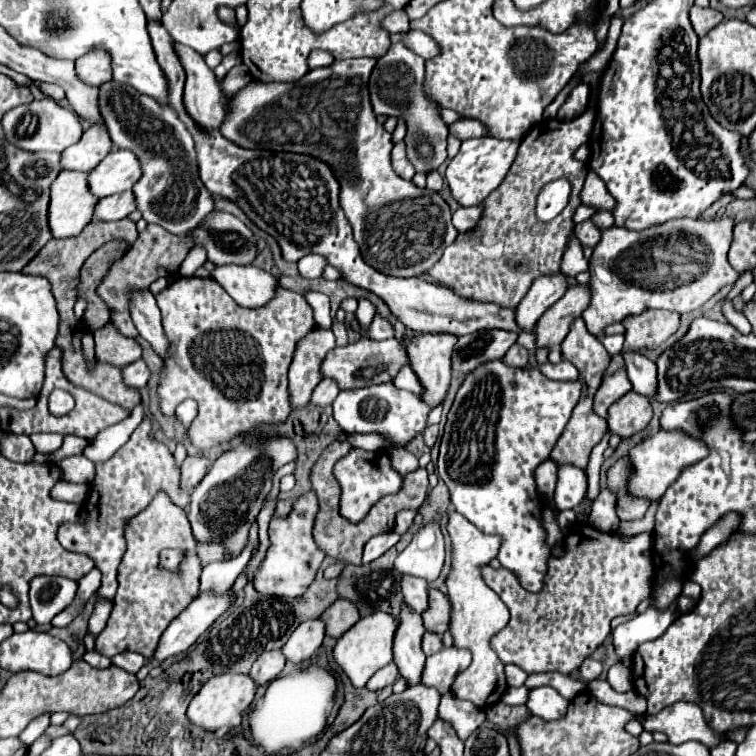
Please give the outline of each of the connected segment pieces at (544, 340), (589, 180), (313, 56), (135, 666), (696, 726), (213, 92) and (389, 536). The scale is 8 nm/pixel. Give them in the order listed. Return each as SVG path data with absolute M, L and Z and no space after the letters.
M576 285L574 289L568 289L538 319L534 329L536 347L550 349L554 345L560 345L566 339L572 321L582 315L582 309L586 309L588 303L590 303L590 291L586 285Z
M588 169L588 177L586 177L586 183L582 187L582 193L580 193L580 199L584 205L588 207L594 207L594 209L606 209L606 211L612 211L614 209L614 199L612 195L608 193L604 181Z
M314 51L314 53L310 53L310 57L308 57L308 67L310 69L316 69L316 67L326 67L326 65L330 65L334 59L330 57L330 53L326 53L326 51Z
M122 651L116 657L112 657L110 661L112 661L112 665L122 667L122 669L126 669L130 673L136 673L146 663L146 659L142 655L138 655L138 653L134 653L134 651Z
M674 703L660 711L654 717L638 715L646 731L662 731L666 733L670 743L684 743L684 741L700 741L706 747L714 747L718 743L718 737L708 729L706 719L702 715L702 709L694 703Z
M174 43L176 55L186 71L184 105L188 115L204 129L218 129L224 117L224 95L212 69L194 49Z
M390 531L390 533L382 533L382 535L376 535L372 537L366 547L364 547L364 561L370 563L374 559L378 559L380 555L384 555L390 547L394 547L398 543L400 535L396 531Z

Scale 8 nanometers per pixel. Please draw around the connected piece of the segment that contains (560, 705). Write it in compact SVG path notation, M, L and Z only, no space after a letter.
M548 685L530 689L528 701L526 701L526 707L530 709L530 713L546 721L562 717L562 713L566 713L566 705L568 701L554 687L548 687Z

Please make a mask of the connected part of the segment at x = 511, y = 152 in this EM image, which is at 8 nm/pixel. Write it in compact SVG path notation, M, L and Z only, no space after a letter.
M492 137L462 141L458 155L450 161L450 165L446 169L446 181L452 189L454 199L464 207L480 205L484 201L484 197L488 197L488 193L494 191L506 177L512 161L516 157L518 145L520 145L520 141L494 141Z

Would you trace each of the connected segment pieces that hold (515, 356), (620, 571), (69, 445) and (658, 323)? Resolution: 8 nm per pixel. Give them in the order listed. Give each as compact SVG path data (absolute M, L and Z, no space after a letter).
M512 345L502 361L510 367L524 367L528 363L528 351L520 345Z
M574 523L574 527L568 529L564 537L564 555L548 559L548 571L544 575L544 587L538 593L530 593L522 589L522 583L516 573L504 567L482 567L484 581L502 597L502 601L510 609L510 621L508 625L498 631L490 645L500 657L502 663L514 663L522 667L526 673L538 673L538 671L560 671L560 673L572 673L578 669L578 665L598 647L604 643L604 639L610 633L610 621L618 615L634 613L640 601L650 599L652 593L652 581L654 581L654 561L646 551L650 551L650 539L654 537L650 533L638 533L632 537L624 537L618 533L602 533L586 523Z
M66 435L62 446L52 454L36 453L30 462L43 463L43 462L57 462L65 457L81 454L85 447L88 445L87 439L75 436Z
M646 309L638 315L624 317L622 325L626 327L626 343L622 353L660 347L668 337L672 337L680 327L680 313L666 309Z

